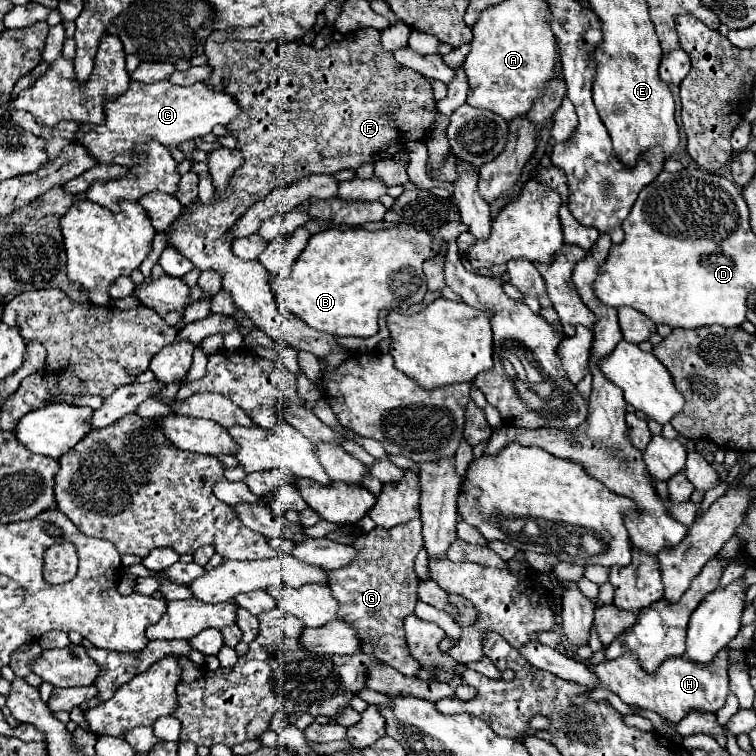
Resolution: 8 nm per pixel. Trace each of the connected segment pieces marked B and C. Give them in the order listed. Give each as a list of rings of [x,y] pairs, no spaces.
[[[406,224],[376,232],[364,228],[330,228],[310,236],[304,252],[292,266],[290,276],[272,282],[272,290],[282,308],[302,318],[308,326],[334,336],[368,338],[378,332],[378,312],[382,308],[392,308],[394,304],[418,304],[424,300],[428,286],[426,276],[422,272],[422,264],[434,256],[436,252],[432,250],[432,236]]]
[[[130,82],[130,88],[116,100],[106,102],[106,124],[82,124],[76,140],[82,142],[102,164],[133,166],[132,152],[136,144],[158,140],[164,146],[178,146],[186,140],[212,134],[214,126],[228,126],[242,114],[240,102],[204,82],[192,86],[176,86],[166,82]]]

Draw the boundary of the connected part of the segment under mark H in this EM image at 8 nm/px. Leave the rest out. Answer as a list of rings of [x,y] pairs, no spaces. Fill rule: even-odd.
[[[720,650],[710,664],[696,664],[690,662],[686,656],[668,658],[660,664],[660,668],[654,674],[642,672],[638,666],[638,660],[634,654],[624,654],[616,660],[604,660],[596,666],[588,666],[598,674],[598,680],[602,682],[604,690],[610,690],[622,698],[626,704],[636,704],[648,710],[654,710],[664,720],[680,722],[684,714],[698,710],[698,712],[718,712],[730,690],[728,690],[728,652]]]

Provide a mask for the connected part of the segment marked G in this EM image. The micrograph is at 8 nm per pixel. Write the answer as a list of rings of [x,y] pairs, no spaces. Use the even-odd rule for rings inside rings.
[[[416,518],[390,530],[376,526],[372,532],[362,534],[354,546],[360,550],[358,562],[352,562],[342,570],[328,572],[330,590],[340,602],[338,618],[350,622],[362,634],[362,652],[378,656],[378,660],[396,668],[400,674],[414,676],[420,666],[408,652],[402,624],[404,618],[414,612],[418,602],[418,576],[414,572],[414,558],[424,546],[422,520]],[[386,554],[400,560],[386,560]]]

